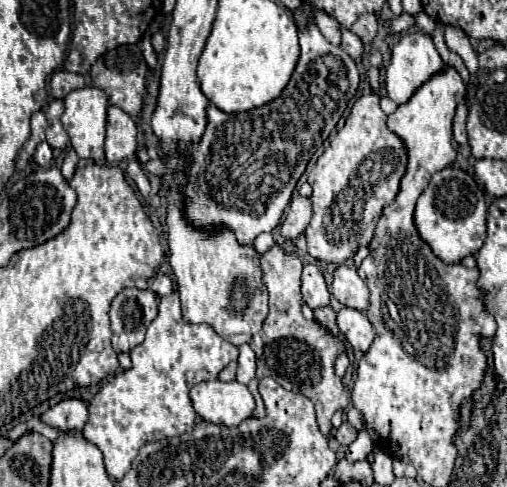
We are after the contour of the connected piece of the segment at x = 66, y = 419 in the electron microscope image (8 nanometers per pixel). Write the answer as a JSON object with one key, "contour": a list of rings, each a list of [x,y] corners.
{"contour":[[[63,400],[41,416],[43,424],[59,432],[81,430],[85,420],[87,420],[87,404],[83,400]]]}

